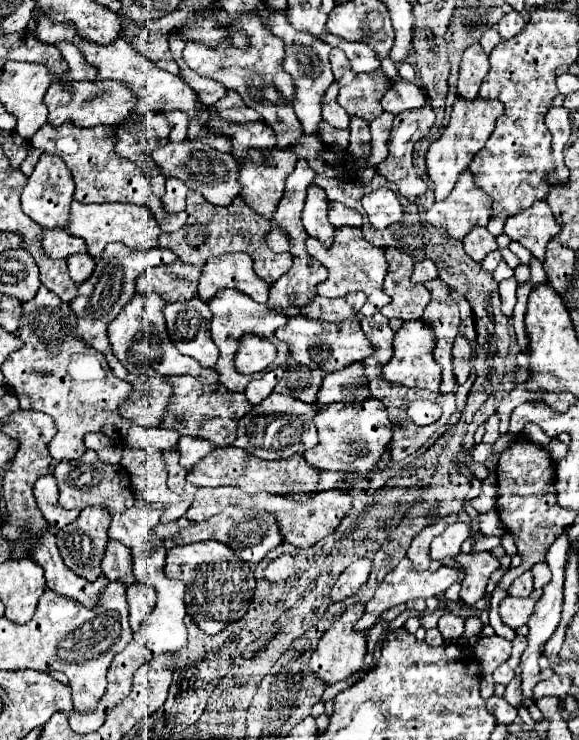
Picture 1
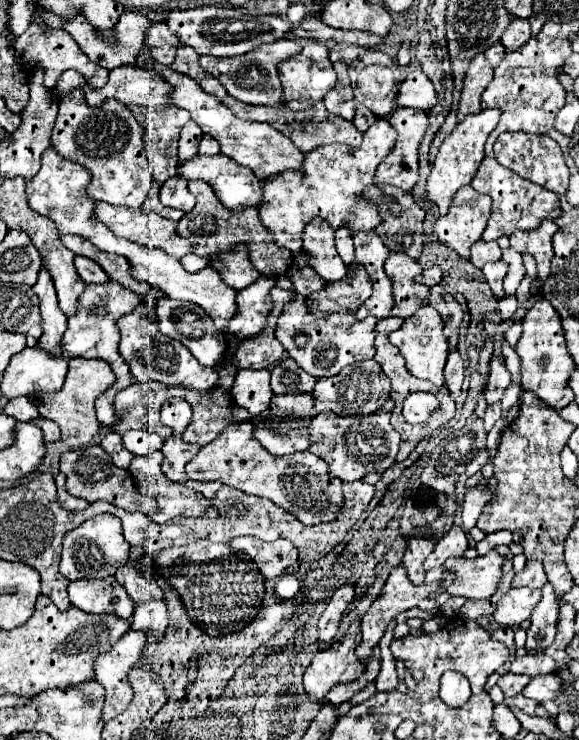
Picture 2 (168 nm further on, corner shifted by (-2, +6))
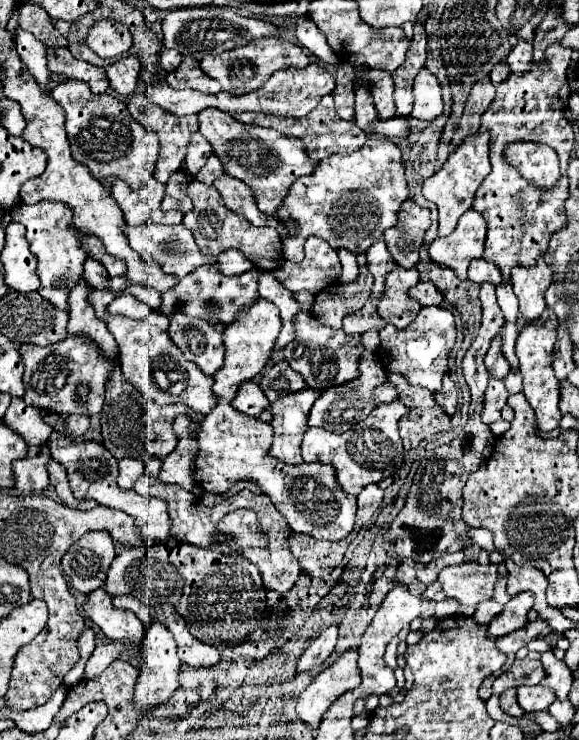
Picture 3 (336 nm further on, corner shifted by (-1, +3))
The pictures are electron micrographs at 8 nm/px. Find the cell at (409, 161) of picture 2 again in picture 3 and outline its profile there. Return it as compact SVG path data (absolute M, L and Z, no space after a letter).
M393 117L387 121L379 121L373 132L385 137L407 137L409 135L409 117Z

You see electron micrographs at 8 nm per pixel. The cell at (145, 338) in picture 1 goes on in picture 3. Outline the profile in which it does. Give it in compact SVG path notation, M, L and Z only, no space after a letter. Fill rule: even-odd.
M89 288L89 303L93 305L97 317L107 323L111 335L115 337L115 341L119 345L119 363L121 363L121 373L123 373L125 381L129 381L133 387L137 387L147 399L155 399L157 403L177 403L177 401L181 401L179 395L183 395L189 409L207 415L217 405L215 395L211 391L213 377L205 375L195 363L187 361L181 355L181 349L167 335L167 327L169 327L167 317L159 311L151 311L141 321L127 319L121 315L107 315L105 307L114 298L114 294L109 290ZM177 381L183 383L183 391L179 395L173 395L173 393L169 393L169 387Z

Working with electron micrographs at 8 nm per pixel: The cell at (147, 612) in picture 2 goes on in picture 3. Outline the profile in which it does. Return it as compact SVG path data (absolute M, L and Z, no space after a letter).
M153 621L153 623L145 625L143 667L139 671L137 693L135 693L135 705L143 715L147 715L159 703L165 703L171 697L171 693L179 687L179 683L177 683L179 665L181 665L181 661L179 661L179 655L177 655L177 645L173 641L173 635L165 629L165 625L159 623L159 621Z

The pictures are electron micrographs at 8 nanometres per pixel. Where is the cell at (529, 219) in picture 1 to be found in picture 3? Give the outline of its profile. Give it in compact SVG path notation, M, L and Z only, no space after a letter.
M545 255L537 257L535 265L523 267L515 265L511 269L511 283L513 291L519 299L519 311L523 313L525 321L535 321L545 311L545 291L551 283L553 271L545 261Z

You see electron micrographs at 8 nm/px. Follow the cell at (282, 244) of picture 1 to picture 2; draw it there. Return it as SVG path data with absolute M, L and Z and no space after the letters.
M378 118L364 134L364 140L358 148L346 144L328 144L320 146L306 154L304 166L300 170L288 170L274 180L262 182L264 202L260 206L262 224L274 236L274 242L288 248L294 256L302 252L302 234L312 218L324 218L332 230L348 226L352 236L356 232L374 230L382 218L374 202L360 198L364 188L374 182L374 172L378 164L390 154L396 142L396 130L386 118Z

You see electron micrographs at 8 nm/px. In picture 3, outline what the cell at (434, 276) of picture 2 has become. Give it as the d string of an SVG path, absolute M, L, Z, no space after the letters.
M419 281L413 289L411 289L413 297L423 305L423 307L429 307L429 305L441 305L443 303L443 293L435 287L433 281Z

